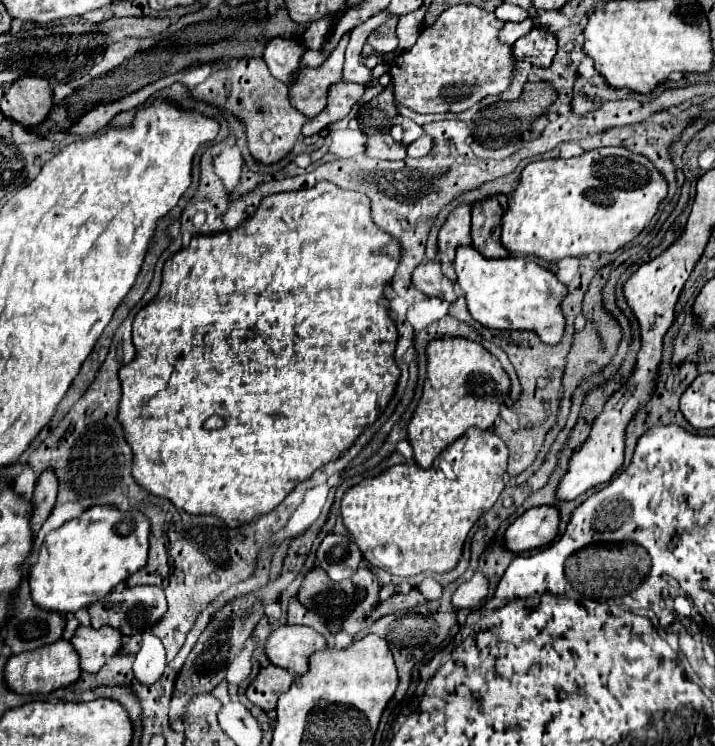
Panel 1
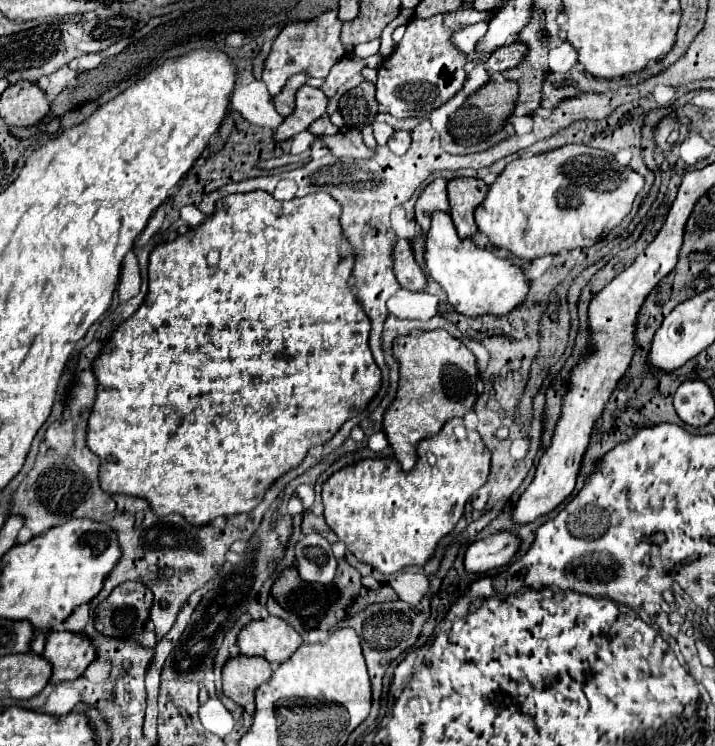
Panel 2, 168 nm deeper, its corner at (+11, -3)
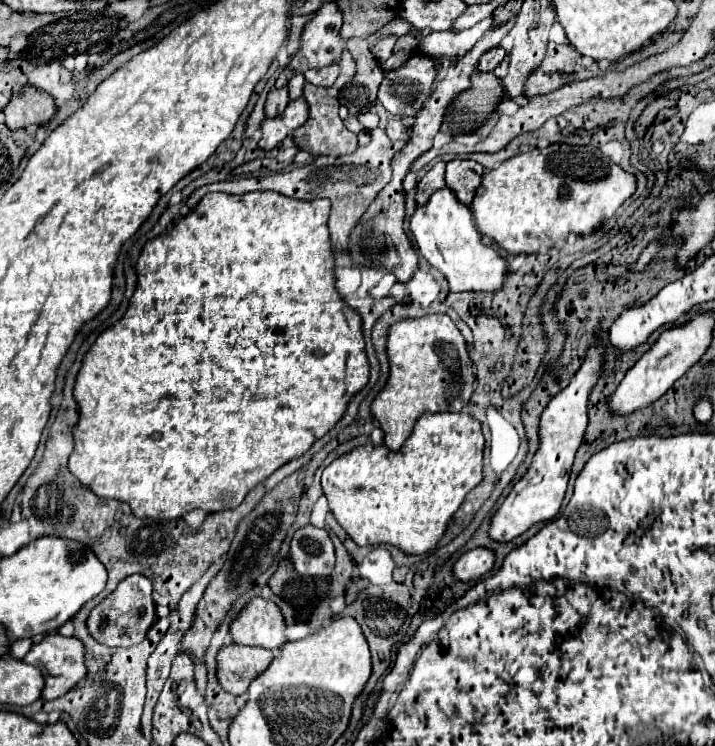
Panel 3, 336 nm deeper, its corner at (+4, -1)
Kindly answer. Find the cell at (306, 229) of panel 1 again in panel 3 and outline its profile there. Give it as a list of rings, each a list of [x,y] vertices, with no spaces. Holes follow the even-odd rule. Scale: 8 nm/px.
[[[212,192],[212,194],[206,194],[184,218],[174,222],[170,232],[160,234],[160,236],[156,236],[156,238],[146,242],[146,246],[142,248],[140,258],[136,262],[138,284],[136,284],[136,290],[134,290],[134,294],[130,298],[128,310],[124,312],[124,316],[120,318],[120,322],[116,326],[104,330],[96,338],[92,348],[86,352],[86,356],[82,360],[82,368],[80,368],[80,372],[76,376],[74,400],[78,404],[80,418],[78,418],[76,428],[74,428],[74,452],[70,454],[68,470],[82,482],[82,486],[90,488],[100,498],[114,498],[114,500],[120,500],[120,502],[128,502],[130,508],[132,508],[132,514],[138,516],[138,518],[146,516],[146,518],[156,518],[156,520],[174,520],[174,518],[180,518],[184,512],[194,510],[194,508],[200,508],[204,512],[220,512],[220,510],[226,510],[226,508],[236,508],[256,484],[260,484],[264,478],[268,478],[272,472],[276,472],[288,460],[300,458],[314,444],[314,440],[318,440],[322,434],[326,434],[344,416],[344,410],[346,410],[346,404],[350,402],[350,398],[360,388],[364,388],[366,382],[368,382],[368,360],[366,360],[366,352],[364,352],[360,316],[354,310],[348,310],[344,306],[344,302],[340,306],[340,294],[338,294],[338,290],[334,286],[334,256],[332,256],[332,244],[330,244],[328,226],[326,226],[328,210],[330,210],[330,202],[326,198],[304,202],[304,200],[294,200],[294,198],[282,196],[278,192],[248,192],[248,194],[242,194],[242,196],[228,196],[228,194]]]

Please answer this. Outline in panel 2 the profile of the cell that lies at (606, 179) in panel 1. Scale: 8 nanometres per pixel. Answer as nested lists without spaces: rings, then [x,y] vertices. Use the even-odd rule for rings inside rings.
[[[569,144],[547,154],[517,158],[507,164],[507,168],[489,186],[487,198],[475,212],[475,222],[479,232],[483,232],[495,248],[505,248],[517,258],[531,262],[535,258],[559,254],[563,250],[589,248],[603,240],[631,212],[633,200],[643,190],[643,186],[643,176],[639,176],[629,166],[619,166],[617,160],[605,150],[585,144]]]

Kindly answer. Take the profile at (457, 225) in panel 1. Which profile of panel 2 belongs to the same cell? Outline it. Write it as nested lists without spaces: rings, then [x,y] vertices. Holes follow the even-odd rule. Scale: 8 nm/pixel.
[[[441,178],[431,182],[415,204],[415,220],[423,228],[423,232],[429,232],[433,212],[447,212],[447,214],[451,212],[449,196],[447,196],[447,182]]]

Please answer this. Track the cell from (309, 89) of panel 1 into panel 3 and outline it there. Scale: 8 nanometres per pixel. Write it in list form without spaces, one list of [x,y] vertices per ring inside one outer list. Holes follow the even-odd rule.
[[[288,86],[272,88],[268,92],[268,100],[266,100],[266,106],[264,106],[264,116],[266,118],[276,118],[278,114],[284,112],[286,104],[288,104]]]

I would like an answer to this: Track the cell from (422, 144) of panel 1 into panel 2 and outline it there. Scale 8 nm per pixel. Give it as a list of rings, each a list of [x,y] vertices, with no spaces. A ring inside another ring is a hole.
[[[403,130],[395,132],[387,146],[389,146],[389,150],[391,150],[393,154],[397,154],[397,156],[405,154],[405,152],[409,150],[409,146],[411,146],[411,136],[409,136],[409,132],[403,132]]]

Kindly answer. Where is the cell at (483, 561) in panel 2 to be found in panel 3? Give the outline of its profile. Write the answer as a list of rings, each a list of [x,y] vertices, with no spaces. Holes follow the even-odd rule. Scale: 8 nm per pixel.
[[[476,548],[470,552],[464,552],[452,566],[452,574],[460,582],[478,580],[484,574],[488,574],[494,566],[494,554],[486,548]]]

